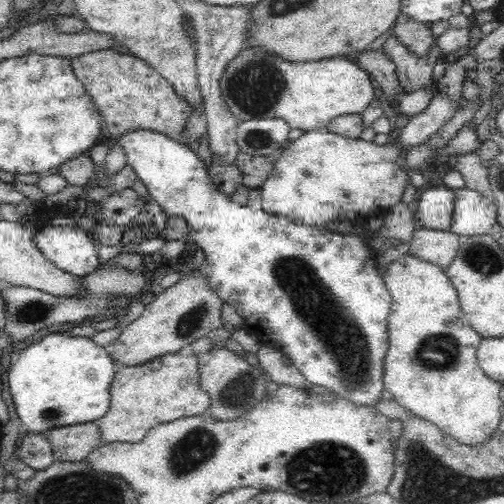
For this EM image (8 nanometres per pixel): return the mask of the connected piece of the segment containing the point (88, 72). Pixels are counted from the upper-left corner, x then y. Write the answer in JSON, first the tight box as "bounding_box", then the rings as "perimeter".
{"bounding_box":[70,49,190,140],"perimeter":[[[116,49],[92,51],[71,58],[70,66],[96,105],[110,136],[118,140],[132,131],[149,130],[180,140],[190,118],[190,105],[178,98],[170,83],[141,58]]]}

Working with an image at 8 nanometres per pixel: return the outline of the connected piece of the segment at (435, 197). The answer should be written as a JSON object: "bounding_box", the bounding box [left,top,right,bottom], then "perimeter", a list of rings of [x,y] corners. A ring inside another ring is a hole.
{"bounding_box":[414,185,453,230],"perimeter":[[[440,185],[436,188],[424,188],[418,198],[418,202],[414,203],[414,207],[418,210],[418,220],[421,222],[421,226],[424,229],[432,230],[449,230],[450,222],[452,222],[453,216],[453,190],[449,189],[445,185]]]}

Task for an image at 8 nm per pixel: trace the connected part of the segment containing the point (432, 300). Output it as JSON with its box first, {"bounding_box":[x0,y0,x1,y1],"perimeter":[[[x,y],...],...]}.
{"bounding_box":[381,252,503,448],"perimeter":[[[405,252],[400,258],[385,262],[385,264],[386,272],[384,272],[381,277],[382,281],[384,281],[384,285],[386,285],[386,289],[390,291],[390,298],[392,299],[386,328],[386,332],[388,333],[388,350],[386,350],[386,356],[384,356],[384,360],[382,360],[382,367],[384,367],[382,376],[385,389],[392,394],[393,400],[407,410],[409,416],[420,417],[428,422],[432,422],[444,435],[456,439],[458,443],[470,446],[471,448],[478,448],[478,445],[492,438],[495,430],[498,429],[501,416],[503,415],[500,413],[500,406],[503,404],[502,401],[500,401],[501,384],[488,377],[477,363],[477,348],[482,339],[481,336],[468,324],[468,321],[464,319],[457,290],[444,269],[431,262],[426,262],[409,252]]]}

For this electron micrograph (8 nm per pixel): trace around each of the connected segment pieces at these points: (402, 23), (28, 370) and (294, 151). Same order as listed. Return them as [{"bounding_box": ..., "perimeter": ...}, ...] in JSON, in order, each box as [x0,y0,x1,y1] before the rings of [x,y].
[{"bounding_box":[395,13,436,59],"perimeter":[[[399,13],[395,20],[395,36],[410,53],[425,59],[432,55],[432,48],[436,39],[432,37],[431,27],[414,21],[410,17]]]},{"bounding_box":[8,332,117,433],"perimeter":[[[51,332],[13,357],[8,384],[23,428],[45,433],[102,418],[111,405],[110,387],[117,370],[108,348],[96,344],[92,336]]]},{"bounding_box":[261,80,480,228],"perimeter":[[[473,80],[462,82],[461,105],[453,101],[447,94],[435,92],[427,97],[425,108],[418,114],[408,117],[406,124],[399,132],[399,140],[395,145],[377,145],[374,141],[358,138],[346,138],[327,129],[312,129],[304,131],[300,138],[282,147],[280,158],[276,161],[272,173],[261,187],[262,207],[271,216],[292,219],[308,227],[327,228],[344,220],[354,220],[358,215],[370,218],[372,215],[382,215],[390,207],[401,202],[404,189],[408,183],[409,170],[401,170],[396,162],[412,146],[427,143],[432,134],[438,132],[460,108],[478,104],[480,100],[480,85]]]}]

